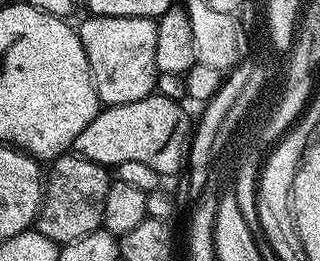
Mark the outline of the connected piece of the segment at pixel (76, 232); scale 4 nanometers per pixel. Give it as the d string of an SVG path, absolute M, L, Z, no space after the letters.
M65 154L58 159L51 161L49 170L46 172L46 179L42 184L42 195L40 198L40 212L36 215L34 225L35 231L46 234L55 244L65 244L74 242L74 238L82 238L85 234L90 234L94 230L102 227L104 219L102 210L106 206L106 190L110 183L110 172L105 165L96 164L92 160L87 160L84 156L75 154Z

